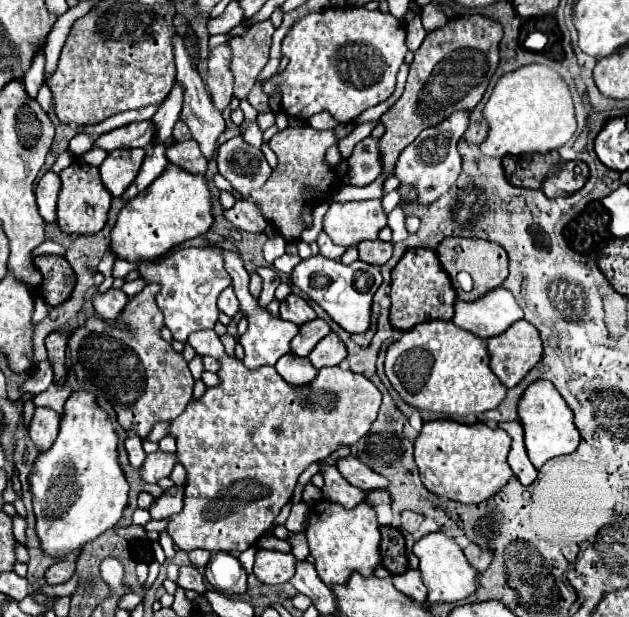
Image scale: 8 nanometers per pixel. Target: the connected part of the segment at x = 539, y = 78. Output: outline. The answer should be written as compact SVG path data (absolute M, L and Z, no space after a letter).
M528 64L518 68L516 72L504 74L498 80L484 108L484 118L490 124L490 132L480 150L486 156L496 156L496 158L506 156L502 160L502 166L506 170L508 182L526 188L540 188L542 182L548 178L550 170L554 168L530 168L530 172L518 172L522 170L518 162L518 158L522 158L520 154L534 156L532 152L540 152L546 156L546 152L550 154L550 150L564 146L578 128L568 84L556 70L544 64Z

